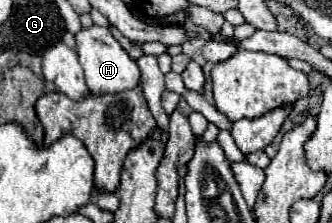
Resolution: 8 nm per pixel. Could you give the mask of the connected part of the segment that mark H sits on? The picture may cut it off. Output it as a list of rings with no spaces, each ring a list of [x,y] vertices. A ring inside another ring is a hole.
[[[101,25],[83,27],[79,33],[75,33],[75,43],[77,43],[79,63],[85,71],[85,81],[87,81],[87,87],[91,93],[95,93],[95,95],[117,93],[117,91],[133,89],[137,85],[139,75],[141,75],[137,63],[133,59],[129,59],[125,49],[119,45],[117,39],[113,39],[113,35],[107,27],[101,27]]]

